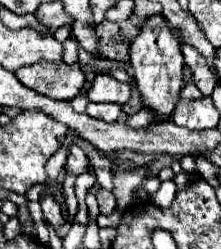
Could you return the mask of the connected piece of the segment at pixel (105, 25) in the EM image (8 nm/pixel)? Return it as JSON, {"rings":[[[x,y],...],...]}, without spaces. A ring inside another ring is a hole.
{"rings":[[[103,20],[95,30],[99,40],[97,44],[101,46],[101,50],[97,50],[99,58],[129,62],[129,42],[133,42],[141,26],[137,26],[133,20],[123,20],[123,22]]]}

